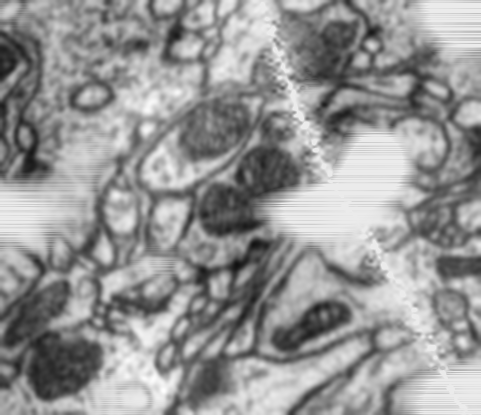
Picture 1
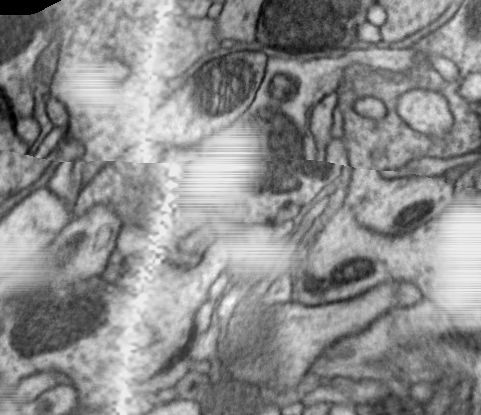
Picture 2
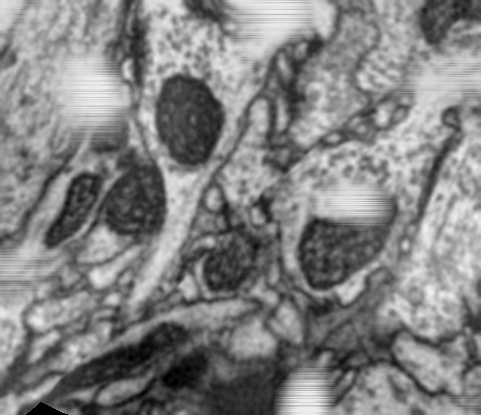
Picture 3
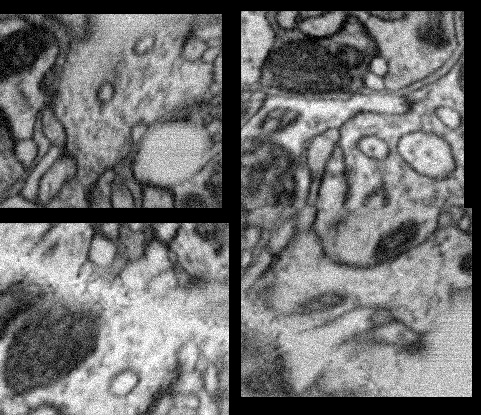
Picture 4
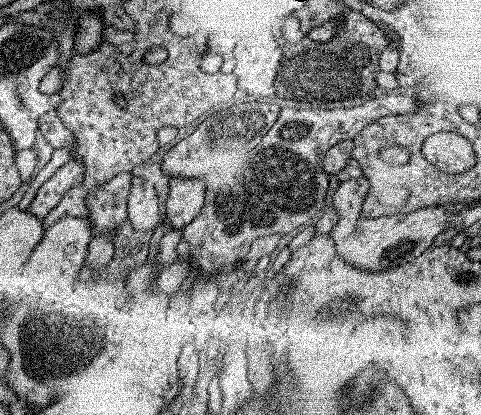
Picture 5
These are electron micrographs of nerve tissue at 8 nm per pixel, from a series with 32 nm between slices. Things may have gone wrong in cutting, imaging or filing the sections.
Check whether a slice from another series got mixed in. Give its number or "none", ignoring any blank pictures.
3

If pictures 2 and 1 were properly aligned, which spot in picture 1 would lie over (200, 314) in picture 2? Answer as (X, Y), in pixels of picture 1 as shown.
(162, 355)

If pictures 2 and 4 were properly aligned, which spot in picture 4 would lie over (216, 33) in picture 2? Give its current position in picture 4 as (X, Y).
(206, 78)

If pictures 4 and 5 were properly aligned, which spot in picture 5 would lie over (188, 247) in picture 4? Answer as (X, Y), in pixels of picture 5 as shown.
(203, 233)

